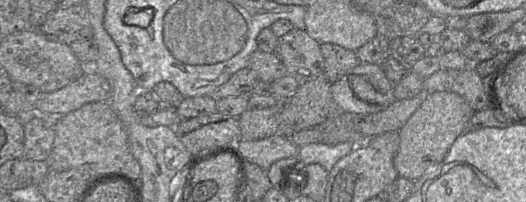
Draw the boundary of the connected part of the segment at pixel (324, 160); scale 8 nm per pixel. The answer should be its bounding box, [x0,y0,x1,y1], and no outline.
[298,141,358,172]

